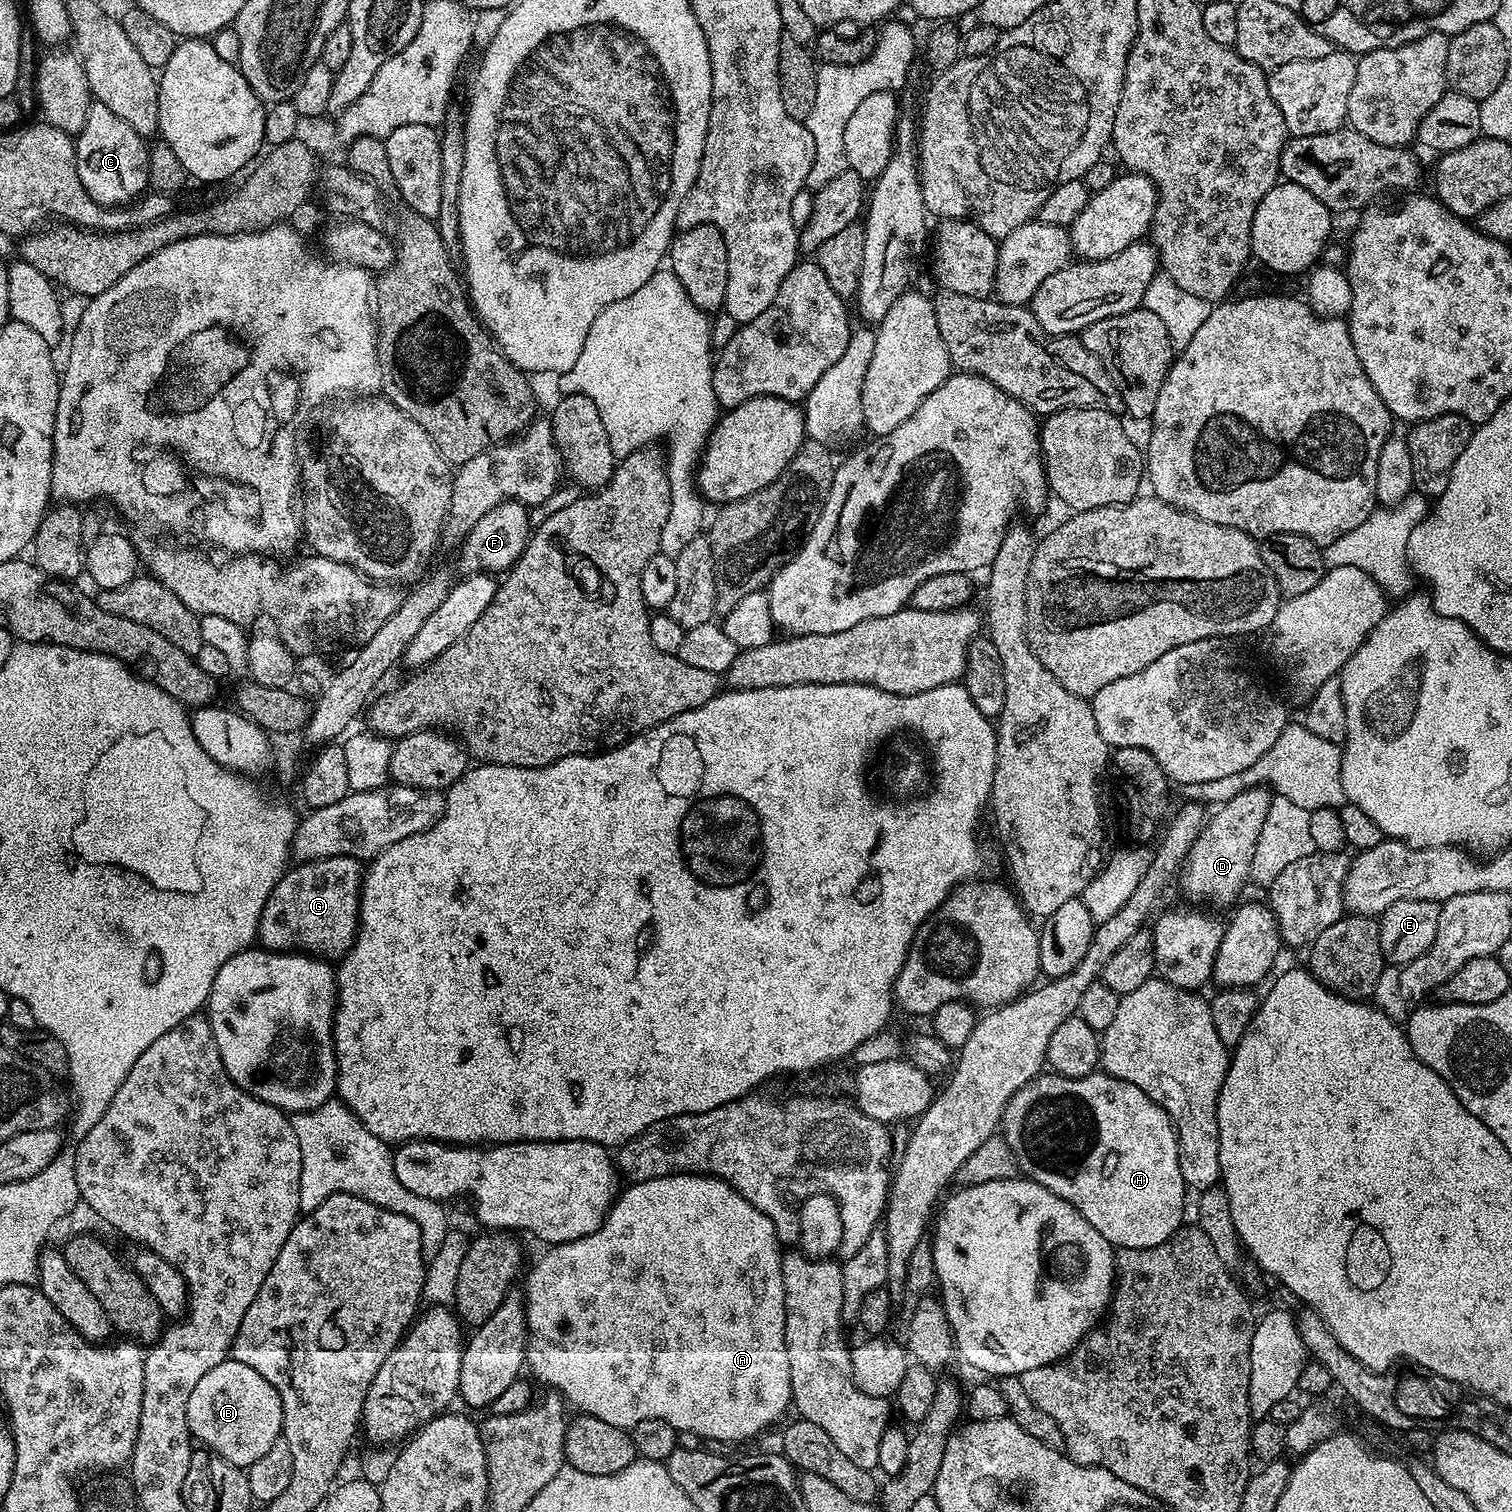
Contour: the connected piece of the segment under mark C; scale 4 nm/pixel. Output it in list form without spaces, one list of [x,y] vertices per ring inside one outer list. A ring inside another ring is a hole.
[[[94,102],[86,114],[86,126],[75,137],[78,178],[94,198],[106,208],[127,206],[144,195],[148,183],[148,148],[145,137],[138,135],[109,107]]]

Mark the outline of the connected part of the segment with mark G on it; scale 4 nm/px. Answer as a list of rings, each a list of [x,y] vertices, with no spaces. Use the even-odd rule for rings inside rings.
[[[335,856],[321,860],[305,860],[289,867],[284,877],[274,886],[262,910],[256,931],[259,947],[270,952],[303,950],[309,956],[339,962],[356,942],[356,929],[360,926],[360,885],[362,864],[352,856]]]

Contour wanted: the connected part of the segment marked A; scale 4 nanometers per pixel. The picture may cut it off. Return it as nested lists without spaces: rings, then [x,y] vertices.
[[[682,1172],[679,1176],[663,1176],[654,1178],[650,1182],[641,1184],[628,1184],[627,1187],[617,1195],[616,1203],[608,1209],[608,1217],[602,1222],[594,1234],[586,1238],[578,1238],[574,1242],[558,1244],[547,1249],[548,1253],[533,1266],[528,1272],[528,1281],[522,1287],[524,1297],[524,1313],[528,1319],[528,1355],[526,1357],[527,1367],[532,1367],[532,1372],[544,1384],[549,1384],[549,1389],[555,1390],[569,1405],[572,1404],[583,1415],[602,1418],[602,1422],[610,1422],[610,1426],[618,1426],[625,1430],[631,1430],[638,1426],[638,1422],[646,1422],[646,1418],[658,1418],[662,1422],[670,1422],[677,1433],[684,1434],[689,1432],[692,1436],[701,1436],[704,1440],[748,1440],[751,1436],[756,1436],[759,1432],[764,1432],[787,1408],[792,1404],[792,1383],[790,1382],[790,1362],[786,1358],[786,1342],[784,1341],[784,1331],[786,1330],[786,1294],[784,1293],[784,1279],[782,1278],[782,1262],[784,1261],[784,1252],[778,1234],[774,1230],[774,1222],[762,1214],[738,1190],[734,1190],[724,1180],[717,1176],[702,1176],[691,1172]]]

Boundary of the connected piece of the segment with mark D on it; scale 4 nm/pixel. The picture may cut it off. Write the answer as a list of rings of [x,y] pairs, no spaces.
[[[1267,787],[1247,788],[1242,790],[1242,794],[1234,794],[1230,802],[1219,805],[1213,811],[1216,813],[1207,817],[1204,829],[1200,831],[1194,846],[1190,846],[1178,877],[1178,888],[1180,884],[1181,890],[1192,899],[1189,901],[1204,906],[1217,904],[1224,908],[1227,904],[1235,905],[1241,899],[1240,891],[1244,883],[1249,883],[1258,834],[1262,834],[1262,822],[1266,822],[1272,797],[1273,793]]]

